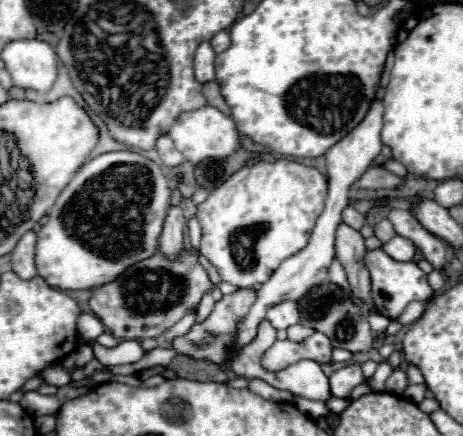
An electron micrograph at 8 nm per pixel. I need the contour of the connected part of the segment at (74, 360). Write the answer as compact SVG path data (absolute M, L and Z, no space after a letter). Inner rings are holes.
M83 344L83 348L79 348L77 352L69 354L63 362L65 368L73 368L73 366L85 366L89 360L93 360L93 348L89 344Z

